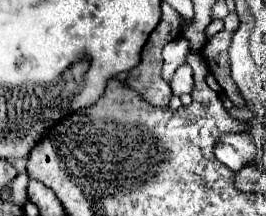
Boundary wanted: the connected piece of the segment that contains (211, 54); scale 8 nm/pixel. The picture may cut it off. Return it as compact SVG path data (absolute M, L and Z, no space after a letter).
M225 30L225 38L223 40L207 40L205 46L201 48L201 56L207 62L211 74L215 76L217 84L221 86L223 94L233 102L233 106L237 108L245 108L247 102L243 100L241 92L237 90L235 82L229 76L229 44L231 44L231 36L233 32Z

